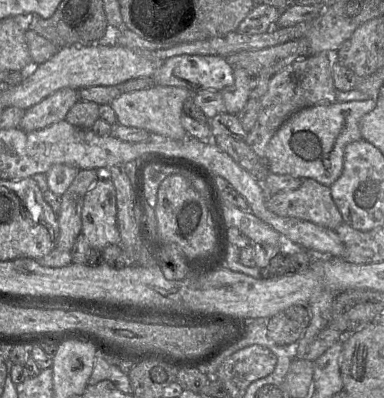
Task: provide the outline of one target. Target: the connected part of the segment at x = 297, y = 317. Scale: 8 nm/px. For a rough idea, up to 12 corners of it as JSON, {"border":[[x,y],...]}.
{"border":[[307,304],[267,320],[268,337],[295,346],[310,323]]}

